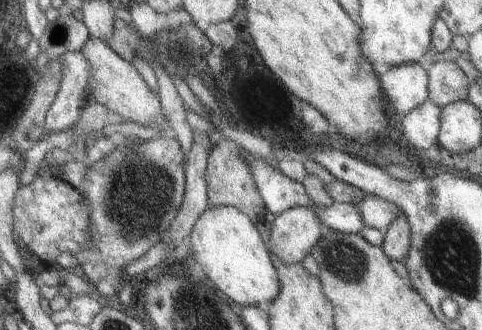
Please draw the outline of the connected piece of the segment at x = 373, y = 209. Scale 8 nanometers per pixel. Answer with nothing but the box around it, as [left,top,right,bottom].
[353,195,398,229]

